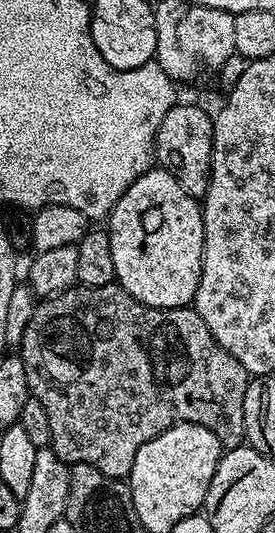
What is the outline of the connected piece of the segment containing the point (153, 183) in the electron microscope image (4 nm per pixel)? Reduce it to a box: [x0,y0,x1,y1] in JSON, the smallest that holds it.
[107,167,203,309]

